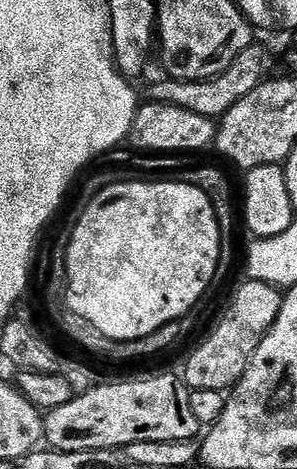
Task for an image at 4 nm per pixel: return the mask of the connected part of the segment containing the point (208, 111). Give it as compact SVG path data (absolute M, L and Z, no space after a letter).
M261 42L250 44L234 59L218 76L209 80L176 80L162 78L154 88L153 99L163 104L171 104L184 110L192 110L201 116L221 118L240 102L240 98L248 98L252 90L256 90L271 75L270 67L274 64L274 56Z

